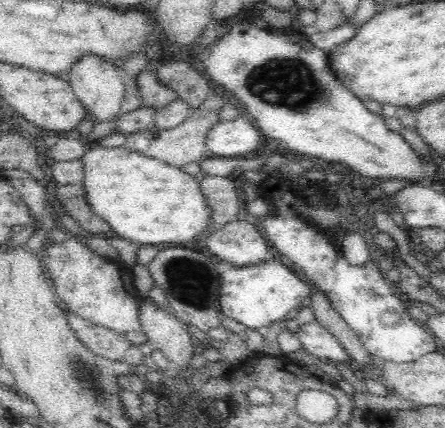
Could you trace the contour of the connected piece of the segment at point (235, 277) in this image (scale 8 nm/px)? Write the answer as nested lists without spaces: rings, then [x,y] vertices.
[[[278,256],[262,265],[240,269],[230,266],[219,278],[218,308],[221,315],[256,331],[275,321],[284,320],[286,314],[297,306],[300,307],[302,300],[310,296],[312,291],[312,287],[296,277],[295,270]]]

